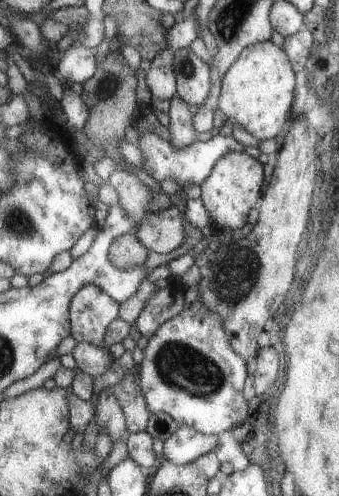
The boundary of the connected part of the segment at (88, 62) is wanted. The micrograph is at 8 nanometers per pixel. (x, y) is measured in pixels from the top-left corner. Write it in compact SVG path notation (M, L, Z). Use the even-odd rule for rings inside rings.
M72 44L63 53L63 57L54 70L64 83L85 83L96 72L96 49L87 49L83 45Z

